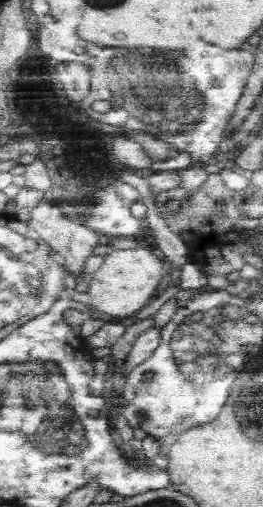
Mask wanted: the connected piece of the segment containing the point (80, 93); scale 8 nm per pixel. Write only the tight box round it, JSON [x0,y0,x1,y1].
[56,62,91,101]

